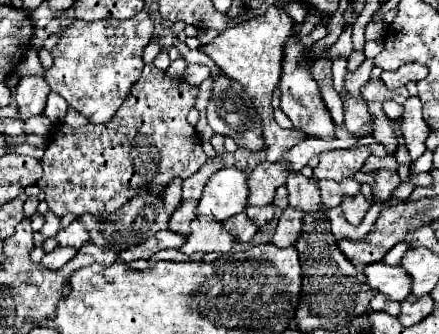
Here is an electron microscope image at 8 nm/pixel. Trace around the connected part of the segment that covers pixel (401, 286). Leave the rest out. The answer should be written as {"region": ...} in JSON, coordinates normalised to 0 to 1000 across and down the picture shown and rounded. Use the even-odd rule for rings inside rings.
{"region":[[[861,784],[861,790],[834,796],[829,820],[847,868],[870,874],[902,904],[916,904],[938,868],[934,820],[920,814],[916,796],[884,796],[875,784]]]}

